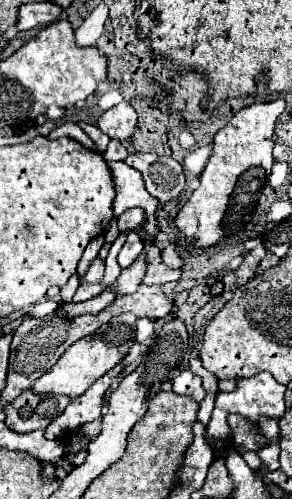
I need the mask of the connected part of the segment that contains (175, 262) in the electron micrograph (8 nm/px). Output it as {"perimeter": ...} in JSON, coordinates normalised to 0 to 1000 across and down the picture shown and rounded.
{"perimeter":[[[582,489],[555,503],[555,519],[558,527],[579,537],[579,539],[616,539],[623,533],[623,519],[616,515],[613,507],[613,491],[610,489]]]}

